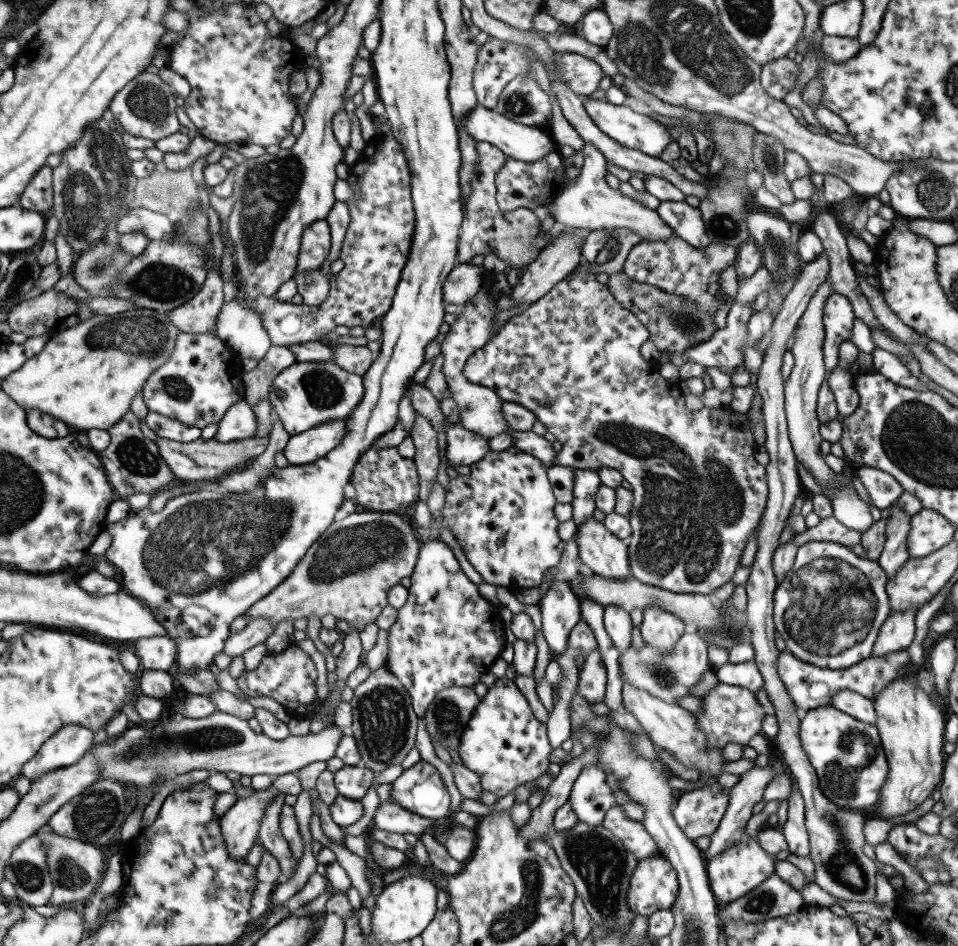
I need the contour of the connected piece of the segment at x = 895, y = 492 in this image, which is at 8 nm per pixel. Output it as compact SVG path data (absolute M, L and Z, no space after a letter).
M861 466L856 478L863 485L871 504L878 509L891 506L903 492L901 485L890 474L876 468Z

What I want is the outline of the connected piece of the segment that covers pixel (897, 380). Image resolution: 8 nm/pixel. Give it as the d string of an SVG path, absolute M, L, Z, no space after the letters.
M875 348L871 352L871 358L871 368L877 373L882 374L887 380L890 380L897 386L918 390L919 386L916 378L909 373L909 370L894 354Z

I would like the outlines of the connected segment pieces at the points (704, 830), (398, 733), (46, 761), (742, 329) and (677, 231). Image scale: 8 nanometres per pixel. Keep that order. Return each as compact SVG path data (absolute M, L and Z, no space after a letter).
M714 782L679 795L672 807L672 817L681 833L694 841L713 834L728 802L728 790Z
M381 666L371 671L369 677L353 690L349 703L352 714L350 735L359 751L360 765L377 774L391 764L400 764L413 748L418 718L401 684L385 666Z
M61 726L53 736L47 738L38 751L23 766L20 774L33 782L43 772L51 772L75 764L93 745L93 732L77 726Z
M753 300L745 306L733 302L725 317L725 327L717 329L710 340L689 348L682 354L684 361L719 368L719 372L731 376L737 366L743 366L743 349L751 345L746 326L753 314L752 305Z
M661 201L655 213L671 228L673 234L693 248L705 248L710 243L698 208L691 208L684 201Z

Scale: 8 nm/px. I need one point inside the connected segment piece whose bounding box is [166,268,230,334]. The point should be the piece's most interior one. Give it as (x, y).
(198, 315)

